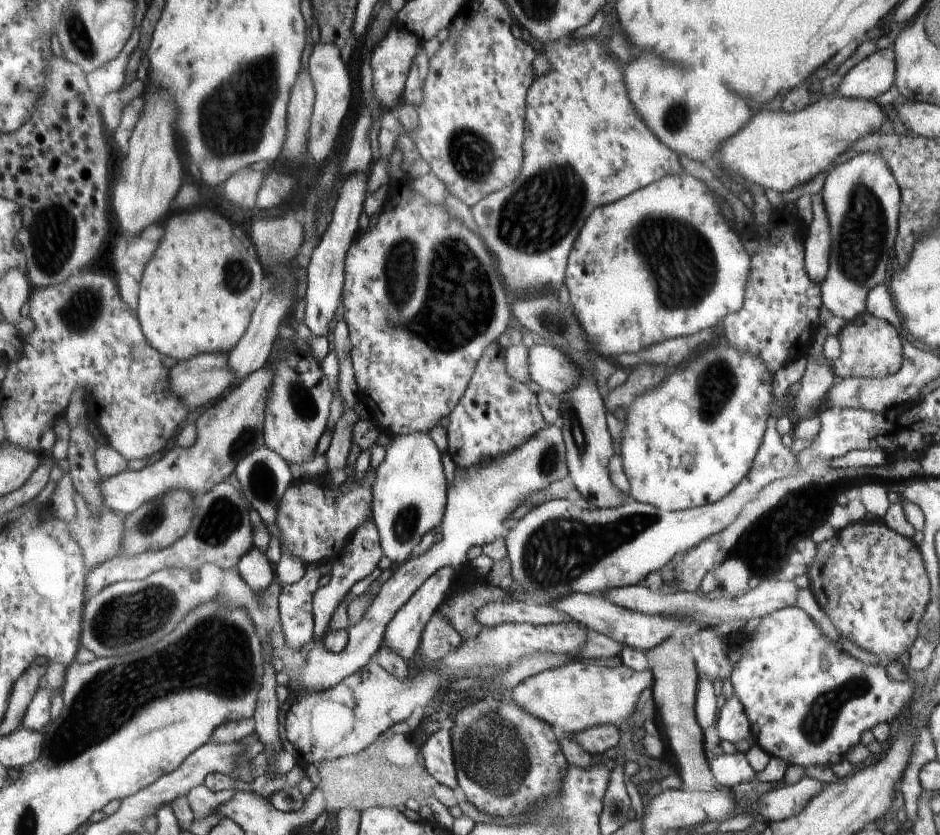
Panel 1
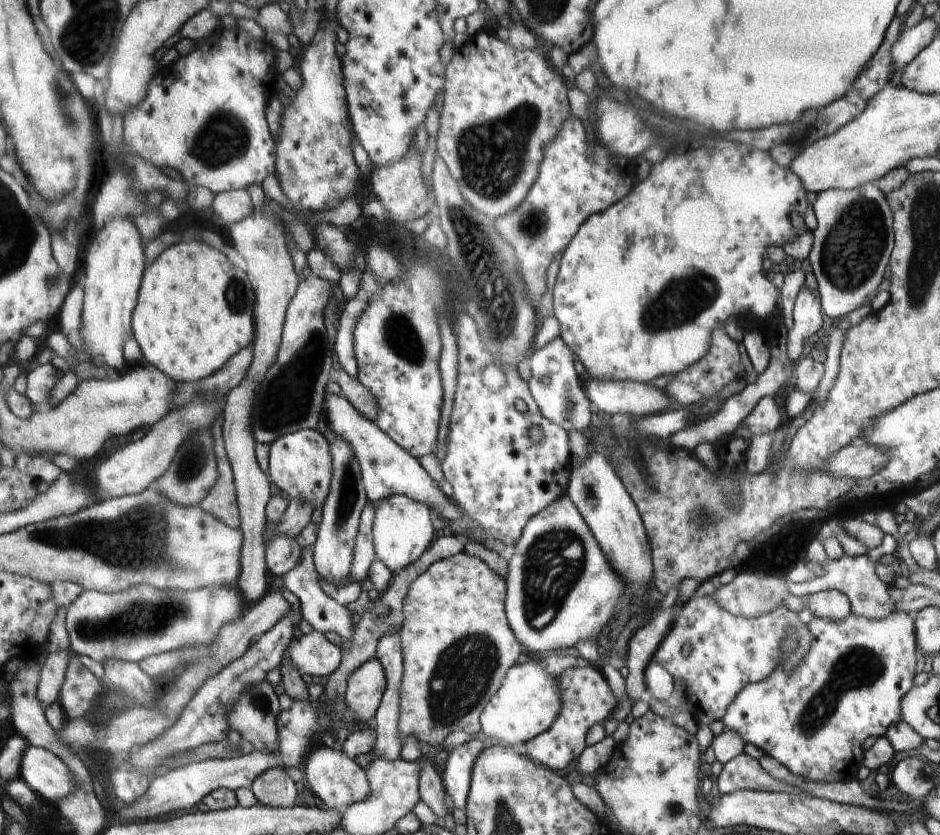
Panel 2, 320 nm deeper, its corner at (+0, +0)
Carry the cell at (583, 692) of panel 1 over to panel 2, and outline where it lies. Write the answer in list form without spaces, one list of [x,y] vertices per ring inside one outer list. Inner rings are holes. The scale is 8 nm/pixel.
[[[531,658],[524,664],[512,666],[503,679],[500,694],[496,694],[496,698],[492,698],[492,706],[483,711],[484,738],[491,743],[510,744],[520,754],[525,753],[527,743],[548,731],[562,708],[556,677],[541,666],[540,659]]]

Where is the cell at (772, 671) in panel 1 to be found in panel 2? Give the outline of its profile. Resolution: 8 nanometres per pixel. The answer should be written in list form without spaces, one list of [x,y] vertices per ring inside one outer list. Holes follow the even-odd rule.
[[[903,611],[888,614],[886,618],[880,618],[880,620],[870,620],[870,618],[864,618],[864,616],[851,613],[846,618],[838,620],[838,622],[815,617],[808,624],[808,630],[810,631],[810,648],[808,648],[807,657],[800,660],[798,668],[790,674],[790,672],[784,672],[781,667],[778,667],[766,680],[750,682],[750,684],[744,686],[744,689],[740,690],[735,701],[731,703],[730,708],[727,710],[727,715],[722,721],[724,722],[725,728],[736,732],[742,738],[744,744],[752,744],[752,746],[763,750],[764,755],[778,760],[782,766],[786,766],[795,776],[828,783],[847,782],[857,779],[859,769],[864,766],[862,742],[866,738],[870,738],[870,736],[878,739],[880,736],[884,736],[896,722],[902,722],[902,698],[906,692],[914,688],[913,679],[917,675],[915,620],[912,618],[910,612],[906,613]]]

